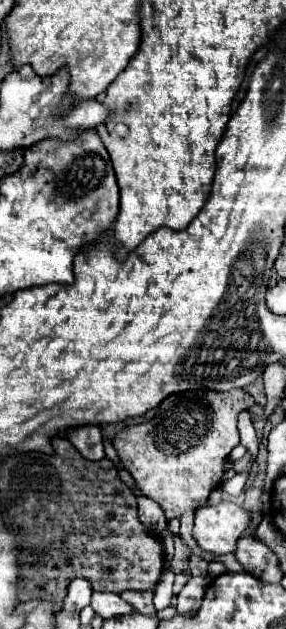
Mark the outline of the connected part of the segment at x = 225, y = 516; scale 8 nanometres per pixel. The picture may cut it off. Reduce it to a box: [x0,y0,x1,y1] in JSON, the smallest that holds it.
[193,502,249,556]

